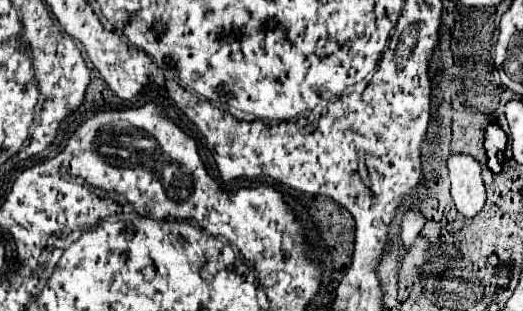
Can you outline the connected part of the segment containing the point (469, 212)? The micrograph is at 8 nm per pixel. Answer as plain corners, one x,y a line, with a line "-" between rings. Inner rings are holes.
452,154
448,158
448,172
452,182
452,198
460,214
474,218
484,206
486,192
480,176
480,164
466,154

